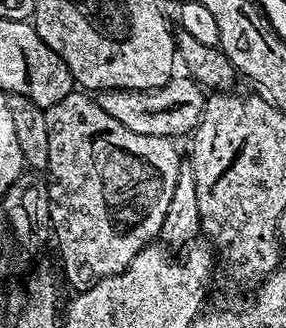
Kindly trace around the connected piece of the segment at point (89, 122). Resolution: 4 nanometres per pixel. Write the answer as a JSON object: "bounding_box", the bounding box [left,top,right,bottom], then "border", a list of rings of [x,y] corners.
{"bounding_box":[46,92,181,292],"border":[[[72,92],[69,96],[65,96],[65,100],[57,100],[57,104],[46,107],[47,123],[49,124],[49,164],[46,168],[47,191],[49,192],[49,200],[51,201],[51,228],[53,231],[54,245],[59,245],[59,262],[63,265],[63,274],[67,277],[67,282],[72,286],[72,291],[82,292],[89,289],[93,284],[97,284],[99,279],[108,278],[114,274],[119,274],[125,268],[131,266],[131,262],[140,254],[146,246],[152,245],[159,238],[161,228],[165,224],[165,212],[169,212],[169,200],[173,200],[173,188],[177,185],[177,172],[179,171],[179,163],[181,155],[175,151],[176,143],[170,138],[162,138],[161,136],[141,136],[141,132],[129,132],[129,128],[125,128],[125,124],[121,124],[118,120],[113,120],[113,116],[109,116],[109,112],[105,112],[105,108],[99,106],[98,101],[90,93]]]}

